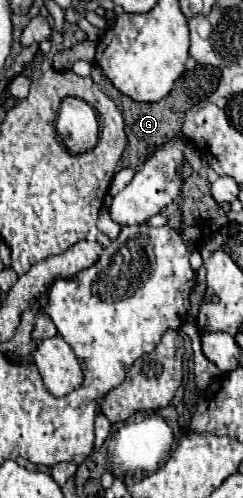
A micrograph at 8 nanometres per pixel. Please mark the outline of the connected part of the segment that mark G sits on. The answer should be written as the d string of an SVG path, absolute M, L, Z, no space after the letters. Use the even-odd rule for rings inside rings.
M93 66L91 70L91 78L93 82L97 82L97 86L111 98L117 102L117 106L121 108L121 114L123 114L123 120L125 120L125 134L127 134L127 148L121 156L121 162L119 162L119 168L139 168L145 158L149 156L149 148L151 148L151 154L157 150L159 144L167 142L169 138L177 136L181 132L181 126L183 126L183 116L185 112L207 100L207 96L217 88L217 82L219 82L219 70L213 68L213 66L197 66L193 70L187 70L183 72L183 76L175 82L175 88L169 92L169 96L165 96L161 102L155 102L155 104L139 104L139 102L133 102L129 96L123 96L119 94L111 84L109 80L101 74L101 70L97 66Z

